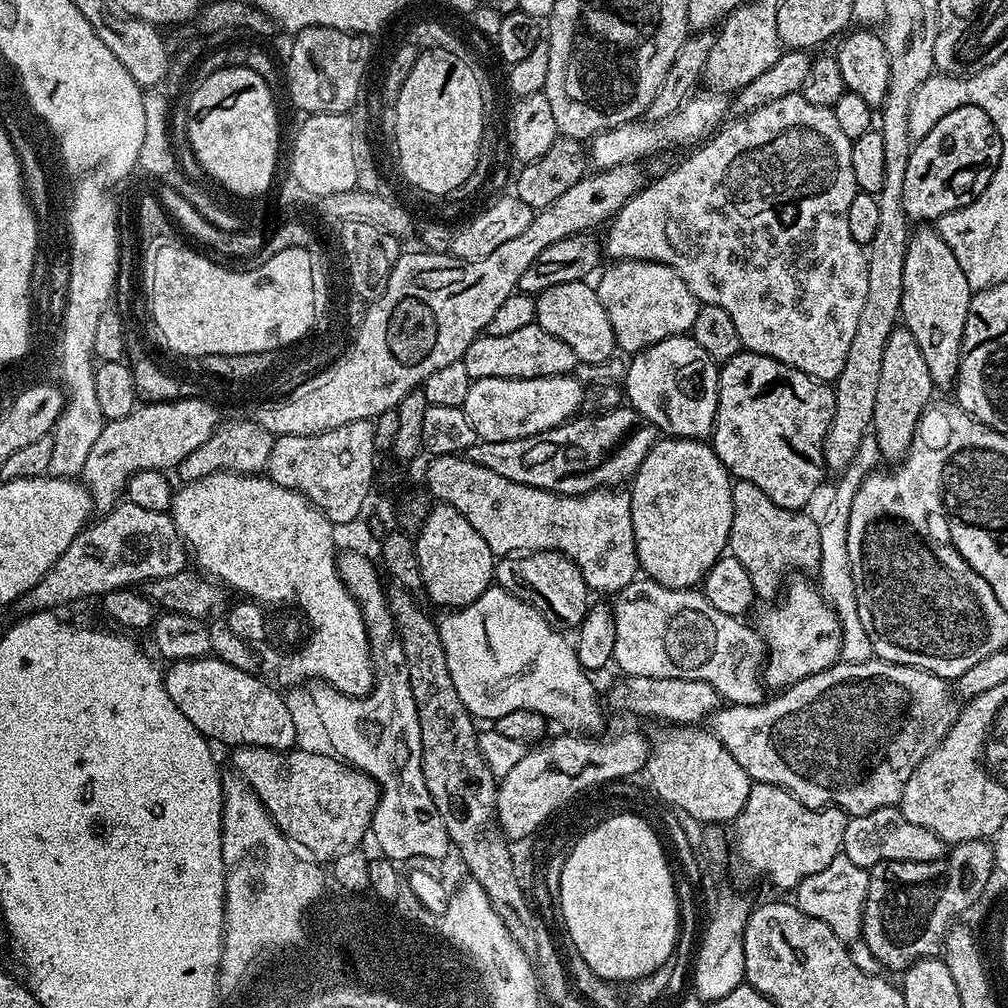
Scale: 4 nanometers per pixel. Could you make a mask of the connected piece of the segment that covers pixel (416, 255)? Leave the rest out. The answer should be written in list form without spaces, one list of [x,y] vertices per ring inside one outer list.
[[[635,163],[619,164],[585,174],[578,182],[574,182],[574,186],[570,186],[570,190],[566,190],[566,194],[550,202],[550,206],[539,209],[533,215],[530,226],[526,226],[518,238],[510,238],[510,242],[498,246],[498,250],[494,250],[494,254],[486,254],[486,258],[457,260],[437,250],[401,251],[394,262],[394,270],[390,270],[386,290],[363,309],[368,320],[363,324],[359,343],[351,355],[332,367],[332,371],[315,377],[312,383],[303,383],[283,397],[275,405],[277,408],[266,409],[258,417],[258,423],[276,436],[309,436],[334,430],[355,420],[372,420],[384,412],[395,410],[402,398],[421,387],[424,380],[434,374],[434,370],[442,370],[443,367],[450,366],[450,362],[463,360],[470,342],[474,342],[487,329],[498,306],[502,306],[502,302],[506,302],[506,298],[510,298],[519,289],[522,274],[526,274],[526,269],[533,264],[534,258],[538,258],[538,254],[542,254],[542,250],[546,250],[546,246],[554,246],[554,242],[562,242],[562,238],[591,233],[591,228],[611,221],[616,212],[622,210],[622,206],[626,206],[630,197],[635,196],[645,183],[644,172]]]

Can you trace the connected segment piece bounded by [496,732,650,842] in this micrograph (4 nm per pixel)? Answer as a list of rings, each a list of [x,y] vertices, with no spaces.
[[[620,732],[613,740],[589,738],[584,734],[560,735],[564,736],[556,736],[552,741],[549,739],[525,751],[522,762],[518,762],[518,766],[499,781],[496,818],[509,841],[523,842],[534,820],[551,814],[557,804],[584,785],[596,790],[613,780],[627,781],[634,777],[635,772],[645,771],[650,740],[640,732]]]

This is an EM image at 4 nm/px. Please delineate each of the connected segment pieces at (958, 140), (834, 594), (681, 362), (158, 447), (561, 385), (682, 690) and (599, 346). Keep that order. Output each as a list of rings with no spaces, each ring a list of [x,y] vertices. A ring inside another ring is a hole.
[[[958,106],[958,110],[950,110],[950,114],[946,114],[934,130],[930,130],[930,134],[913,143],[910,162],[906,166],[906,179],[902,182],[902,206],[909,221],[935,222],[942,214],[950,214],[950,210],[958,210],[974,202],[974,198],[986,190],[990,178],[998,175],[1001,158],[1002,138],[994,122],[990,122],[990,114],[986,114],[986,110],[978,106]]]
[[[869,434],[862,438],[850,466],[846,466],[839,473],[836,489],[832,492],[832,501],[824,513],[819,513],[816,525],[818,526],[818,539],[822,544],[822,558],[818,569],[818,587],[824,594],[828,605],[840,623],[842,646],[840,647],[840,660],[845,664],[861,664],[873,659],[874,653],[870,646],[870,638],[862,627],[862,618],[858,618],[858,602],[854,598],[854,582],[850,574],[850,558],[846,550],[846,534],[850,526],[850,506],[854,506],[854,494],[858,494],[858,486],[881,465],[882,457],[878,450],[875,435]]]
[[[691,335],[666,338],[635,353],[627,365],[628,373],[622,381],[623,395],[627,403],[641,412],[656,429],[681,440],[711,437],[718,406],[720,369],[717,361],[712,360]]]
[[[201,398],[164,401],[161,404],[141,403],[120,420],[105,423],[98,442],[94,442],[86,458],[82,483],[92,495],[97,513],[103,514],[121,503],[128,487],[128,479],[142,470],[179,469],[180,464],[193,450],[198,450],[216,433],[222,417],[212,404]]]
[[[575,375],[543,376],[529,380],[482,378],[473,380],[463,409],[477,437],[486,442],[510,442],[566,424],[581,411],[585,385]]]
[[[625,675],[606,692],[606,704],[616,712],[633,712],[636,716],[657,716],[672,726],[696,726],[707,721],[722,699],[715,688],[704,681],[687,681],[685,678],[644,678]]]
[[[582,280],[562,282],[558,286],[550,286],[550,290],[539,292],[536,296],[536,323],[546,330],[546,334],[562,338],[562,342],[574,350],[579,363],[597,364],[617,355],[614,326],[610,326],[610,318],[606,318],[606,306],[602,306],[591,283]]]

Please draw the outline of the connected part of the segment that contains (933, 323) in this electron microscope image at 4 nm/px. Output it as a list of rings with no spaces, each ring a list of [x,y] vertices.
[[[931,227],[921,228],[924,228],[921,232],[913,231],[908,238],[900,314],[903,327],[914,334],[914,342],[918,342],[918,350],[922,350],[933,385],[937,389],[951,389],[956,383],[964,327],[974,290],[970,282],[966,282],[966,274],[962,274],[954,250],[950,250]]]

